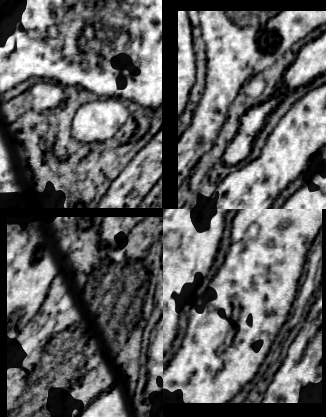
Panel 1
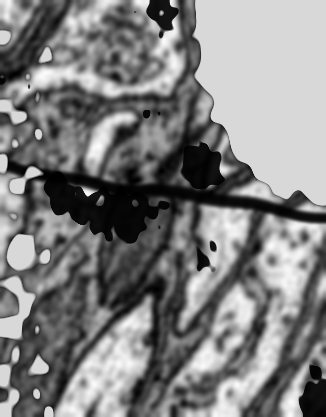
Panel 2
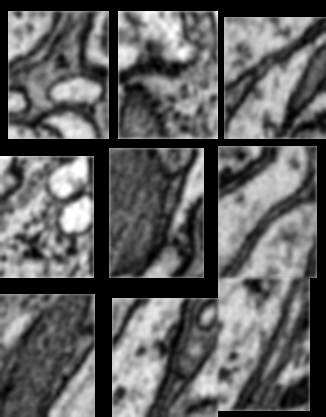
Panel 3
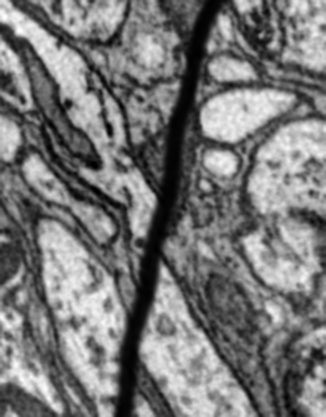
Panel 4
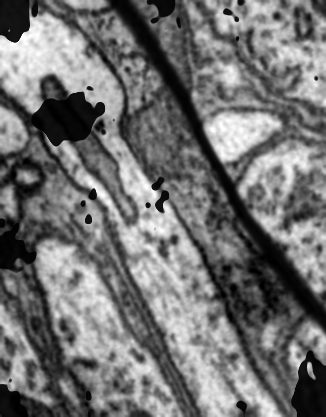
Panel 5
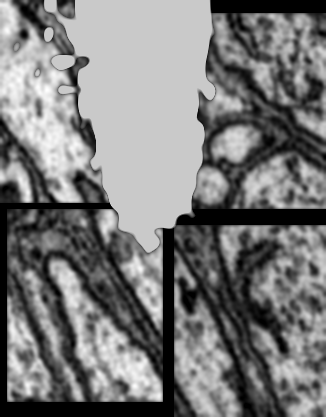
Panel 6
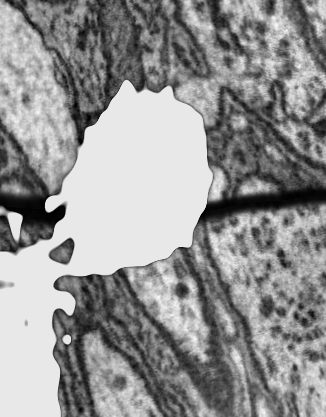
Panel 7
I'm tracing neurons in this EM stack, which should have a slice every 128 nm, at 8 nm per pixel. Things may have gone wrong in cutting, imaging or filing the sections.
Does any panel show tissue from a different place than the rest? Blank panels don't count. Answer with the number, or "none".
none

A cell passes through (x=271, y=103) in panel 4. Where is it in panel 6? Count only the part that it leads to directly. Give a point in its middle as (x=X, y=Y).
(x=234, y=143)

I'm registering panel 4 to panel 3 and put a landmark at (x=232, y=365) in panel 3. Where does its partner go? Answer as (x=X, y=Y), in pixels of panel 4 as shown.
(x=100, y=377)

